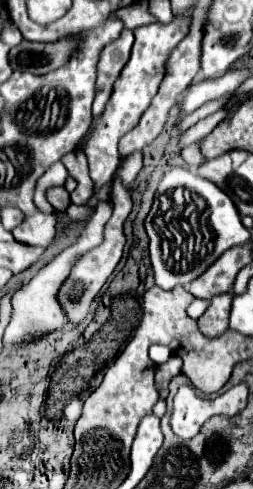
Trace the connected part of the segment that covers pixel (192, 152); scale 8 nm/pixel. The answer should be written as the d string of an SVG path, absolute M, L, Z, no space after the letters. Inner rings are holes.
M198 142L186 146L186 148L180 152L180 158L182 158L188 166L192 166L192 168L196 168L196 164L200 166L200 164L204 162L204 156L202 156L200 150L198 150Z

